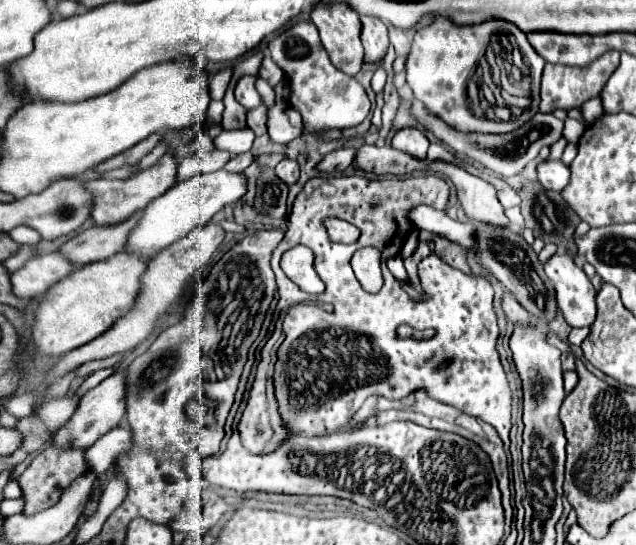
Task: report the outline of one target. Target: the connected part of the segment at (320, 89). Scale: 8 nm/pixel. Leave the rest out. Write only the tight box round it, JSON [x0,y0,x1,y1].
[269,20,371,134]

